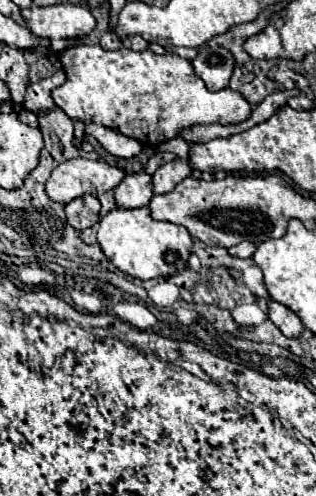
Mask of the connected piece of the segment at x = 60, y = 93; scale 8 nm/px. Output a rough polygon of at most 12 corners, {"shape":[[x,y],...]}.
{"shape":[[67,47],[53,101],[151,147],[241,123],[175,53]]}

